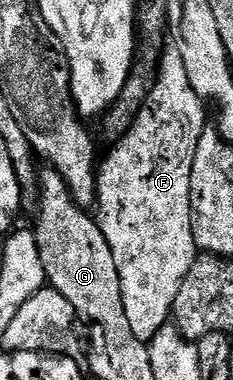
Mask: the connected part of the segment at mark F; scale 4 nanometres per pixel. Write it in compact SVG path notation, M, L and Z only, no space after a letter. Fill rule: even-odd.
M169 50L166 56L164 53L160 57L153 89L133 128L122 140L116 141L114 148L117 149L99 164L97 204L101 208L101 232L107 238L107 246L111 246L119 270L123 306L127 310L127 322L131 322L131 334L146 342L153 340L155 334L170 323L175 294L179 294L183 278L187 278L191 266L199 259L191 214L191 170L199 138L207 127L204 107L201 95L191 86L191 78L187 78L183 58L176 50Z

